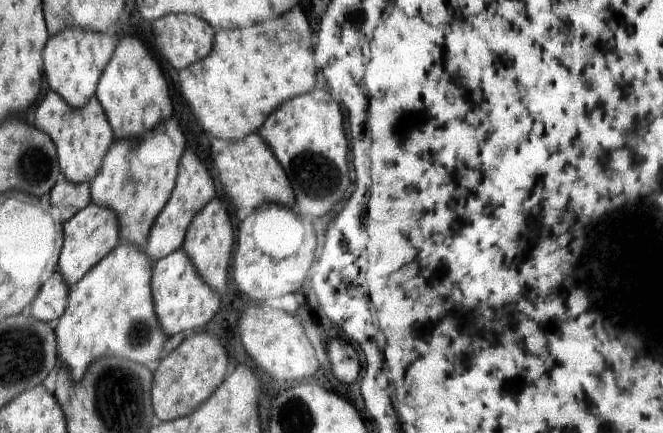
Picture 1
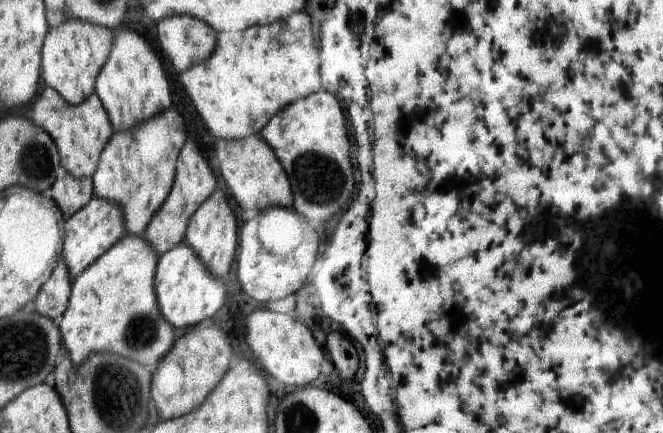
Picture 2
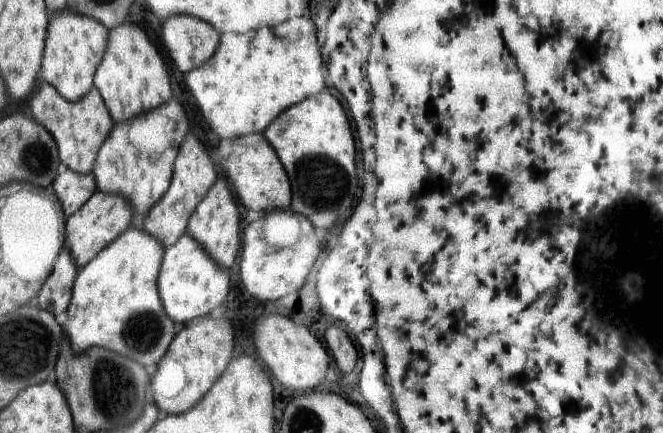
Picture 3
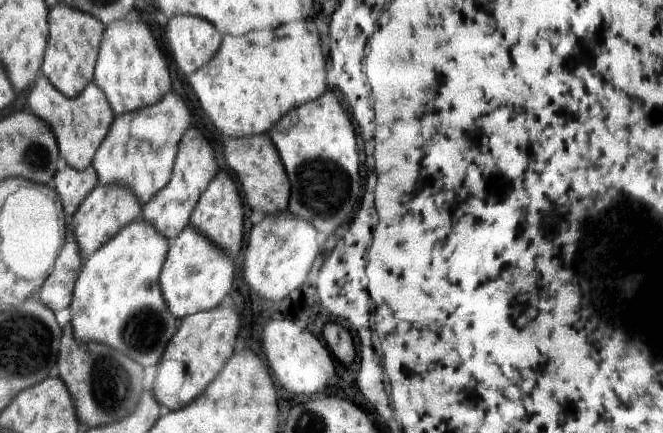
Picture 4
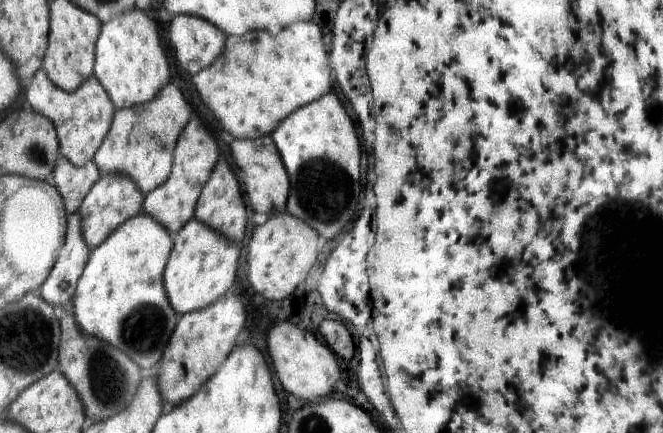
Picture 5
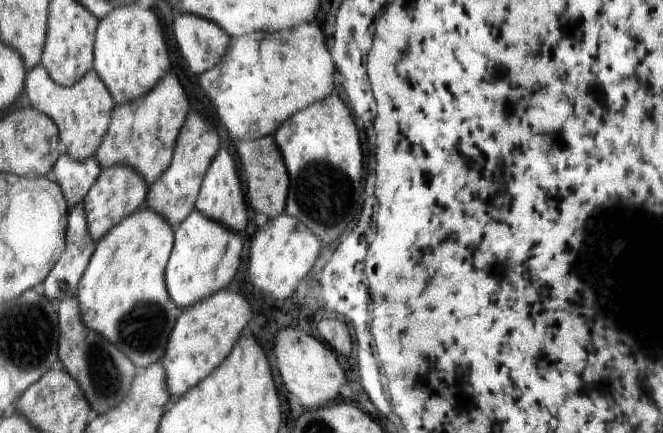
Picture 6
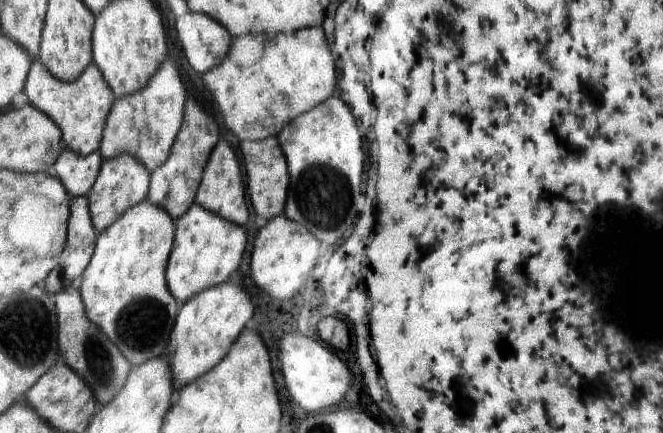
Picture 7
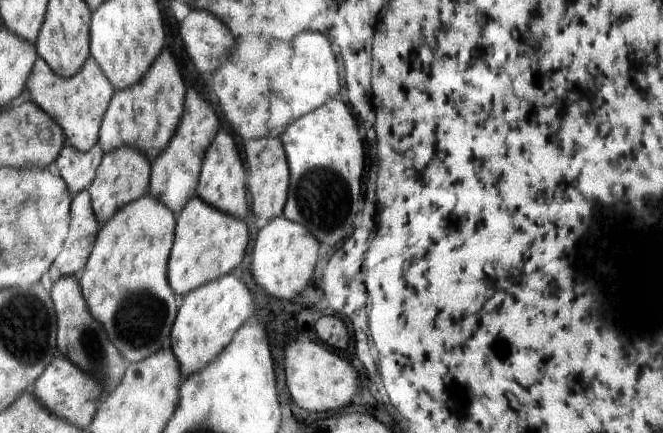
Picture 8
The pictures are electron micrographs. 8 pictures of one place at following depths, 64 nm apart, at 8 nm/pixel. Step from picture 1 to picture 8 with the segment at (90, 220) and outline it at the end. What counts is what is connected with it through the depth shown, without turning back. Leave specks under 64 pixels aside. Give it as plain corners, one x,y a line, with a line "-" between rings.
124,146
110,153
104,153
95,178
87,192
91,197
91,206
100,226
104,225
127,203
136,201
149,191
151,174
150,160
138,149

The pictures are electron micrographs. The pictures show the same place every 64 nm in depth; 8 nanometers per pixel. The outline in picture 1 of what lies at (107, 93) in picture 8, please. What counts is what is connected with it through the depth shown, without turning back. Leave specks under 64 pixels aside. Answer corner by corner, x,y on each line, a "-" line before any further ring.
46,87
34,111
36,112
35,128
43,131
56,148
61,177
72,183
92,182
100,171
106,152
116,138
96,96
90,98
81,109
74,109
56,92

